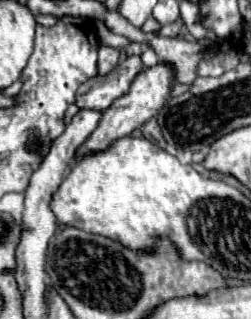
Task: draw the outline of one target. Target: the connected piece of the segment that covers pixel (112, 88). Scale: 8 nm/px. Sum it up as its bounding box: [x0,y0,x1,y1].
[76,55,142,111]

